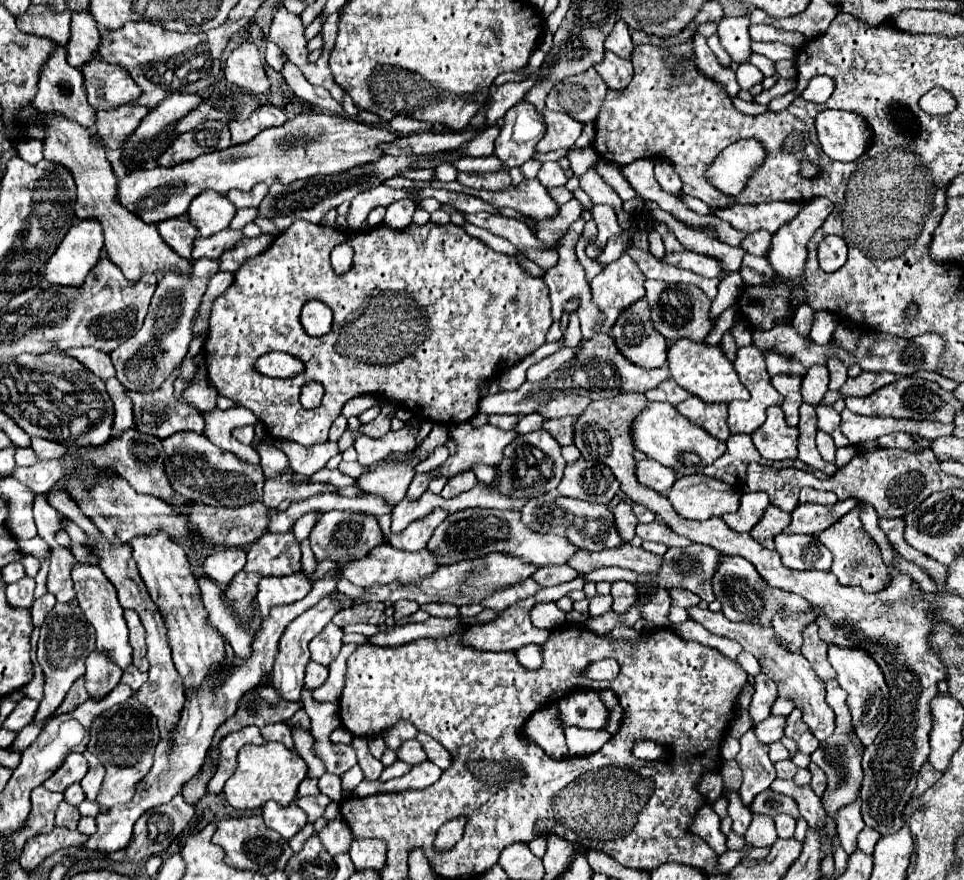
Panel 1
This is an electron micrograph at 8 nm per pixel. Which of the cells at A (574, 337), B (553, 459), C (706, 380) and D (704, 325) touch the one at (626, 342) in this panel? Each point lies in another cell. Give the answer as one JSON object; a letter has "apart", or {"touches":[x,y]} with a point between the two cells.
{"A":"apart","B":"apart","C":{"touches":[667,353]},"D":{"touches":[651,320]}}

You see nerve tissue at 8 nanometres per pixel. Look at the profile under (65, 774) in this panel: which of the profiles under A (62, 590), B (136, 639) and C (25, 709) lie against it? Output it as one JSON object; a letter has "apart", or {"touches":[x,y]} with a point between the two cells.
{"A":"apart","B":"apart","C":"apart"}

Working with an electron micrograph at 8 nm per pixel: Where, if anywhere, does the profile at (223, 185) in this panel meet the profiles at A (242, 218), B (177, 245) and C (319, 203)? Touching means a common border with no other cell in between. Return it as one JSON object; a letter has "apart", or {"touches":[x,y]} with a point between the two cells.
{"A":"apart","B":{"touches":[169,219]},"C":{"touches":[327,174]}}

